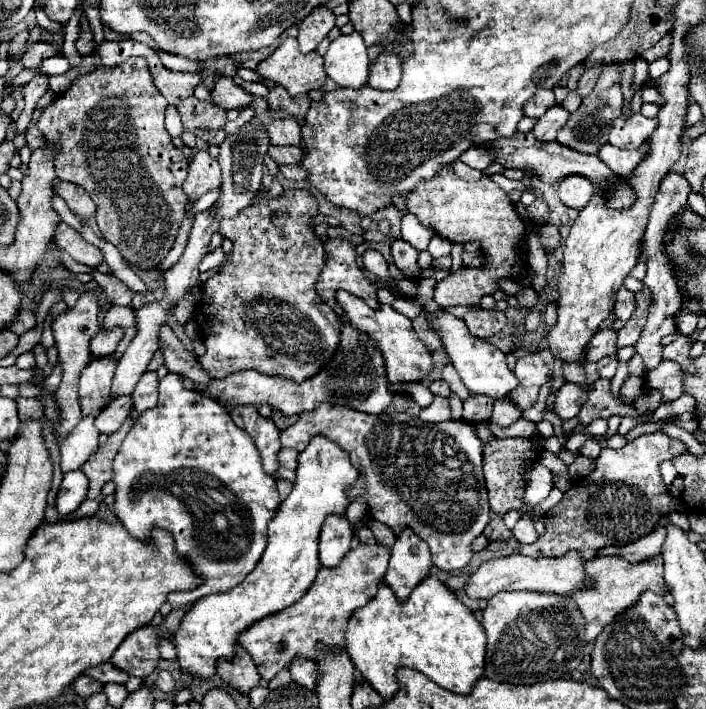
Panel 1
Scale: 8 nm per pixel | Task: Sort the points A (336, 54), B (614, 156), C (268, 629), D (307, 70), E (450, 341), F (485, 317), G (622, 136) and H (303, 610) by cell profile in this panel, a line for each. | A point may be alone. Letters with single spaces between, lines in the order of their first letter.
A
B
C H
D
E
F
G

